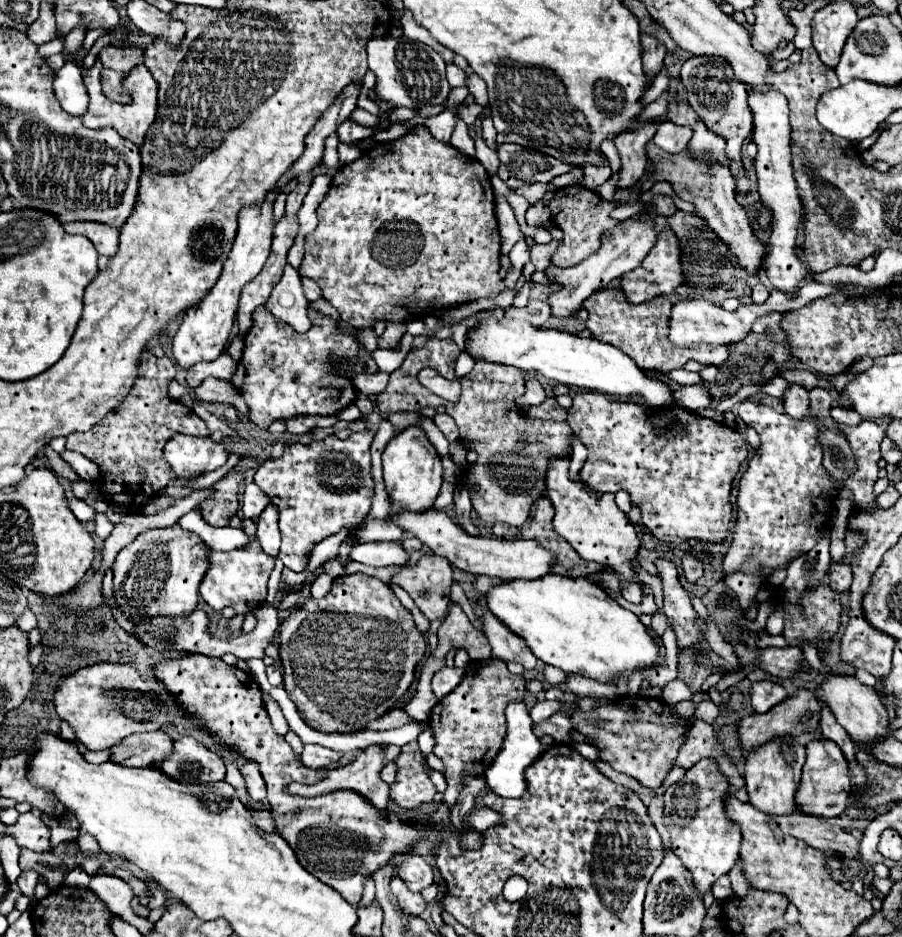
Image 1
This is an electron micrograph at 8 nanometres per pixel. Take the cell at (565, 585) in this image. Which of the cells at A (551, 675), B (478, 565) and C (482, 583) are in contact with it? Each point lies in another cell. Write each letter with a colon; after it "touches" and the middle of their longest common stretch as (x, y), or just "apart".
A: touches (557, 667)
B: touches (527, 579)
C: touches (493, 587)

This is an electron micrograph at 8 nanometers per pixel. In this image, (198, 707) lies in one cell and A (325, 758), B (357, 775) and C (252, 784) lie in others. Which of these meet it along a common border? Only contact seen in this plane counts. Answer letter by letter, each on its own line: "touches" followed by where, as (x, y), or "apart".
A: touches (310, 767)
B: touches (329, 792)
C: touches (261, 777)

